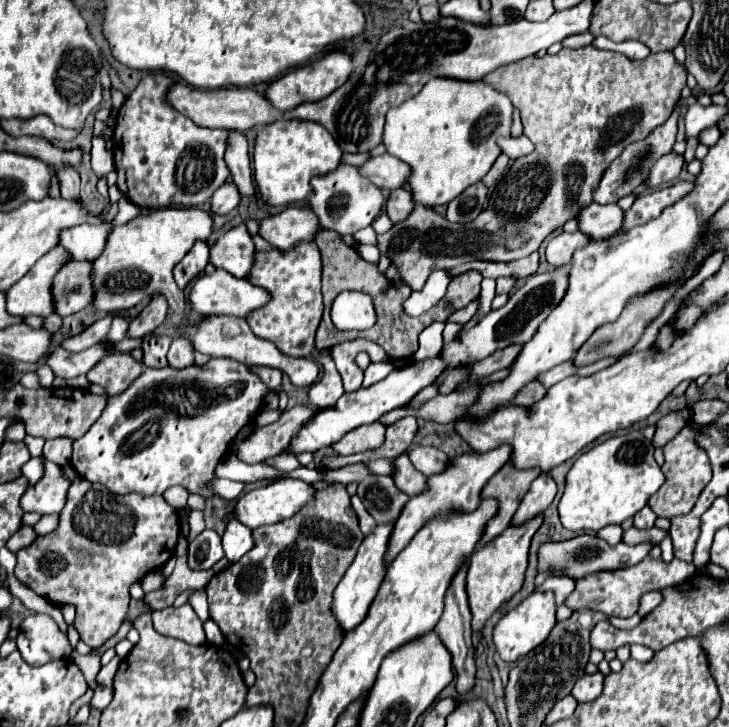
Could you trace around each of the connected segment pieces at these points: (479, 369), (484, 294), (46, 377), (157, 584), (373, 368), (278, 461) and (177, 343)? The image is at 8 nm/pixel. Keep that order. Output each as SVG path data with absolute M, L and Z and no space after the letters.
M511 344L511 346L503 348L503 350L497 350L497 352L493 352L489 358L485 358L485 360L481 360L479 364L471 366L471 372L473 372L477 378L483 378L483 376L489 376L489 374L493 374L493 372L497 372L497 370L505 370L505 368L509 368L509 366L517 360L521 348L523 348L521 344Z
M484 278L481 282L481 292L479 296L480 307L478 309L480 317L484 317L491 310L491 303L496 295L496 281Z
M42 366L36 369L35 371L39 377L40 386L43 388L51 388L55 375L53 371L47 366Z
M157 570L157 572L149 572L145 578L141 578L141 580L139 580L139 584L141 584L143 592L159 590L159 588L163 586L163 582L165 582L165 578L161 576L161 572L159 572L159 570Z
M377 362L377 364L369 364L367 370L363 372L363 388L369 388L371 384L383 380L389 372L393 370L393 366L389 366L389 362Z
M285 454L285 456L271 458L271 460L267 460L265 464L273 466L273 468L277 468L277 470L285 470L285 472L291 472L291 470L299 468L299 462L297 462L297 458L295 458L293 454Z
M175 338L169 352L167 352L167 362L171 368L187 368L193 364L193 346L185 338Z

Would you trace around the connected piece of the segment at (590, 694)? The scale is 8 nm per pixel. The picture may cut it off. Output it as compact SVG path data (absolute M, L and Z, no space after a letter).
M597 672L597 674L585 674L583 678L577 680L577 684L573 686L573 698L581 704L581 702L589 702L589 700L595 700L601 690L603 690L603 674Z

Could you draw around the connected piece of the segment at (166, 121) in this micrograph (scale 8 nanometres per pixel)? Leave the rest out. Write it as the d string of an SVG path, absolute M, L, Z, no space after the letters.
M163 72L147 74L147 76L137 84L137 88L127 96L125 104L121 106L121 110L119 110L119 114L117 114L117 124L115 124L115 130L113 130L113 142L115 142L115 146L113 146L115 170L117 170L117 176L119 176L119 178L117 178L117 188L123 192L123 196L125 196L129 202L133 202L133 204L139 206L139 208L157 210L157 208L169 208L171 204L173 204L173 206L183 206L183 208L197 208L197 206L205 204L205 202L213 196L213 192L215 192L221 184L225 184L227 178L231 176L231 172L229 172L229 168L227 168L227 164L225 164L225 150L227 150L229 132L197 126L193 120L189 120L187 116L183 116L181 112L177 112L177 110L167 102L167 92L169 92L169 88L171 88L173 84L175 84L175 80L173 80L171 76L167 76L167 74L163 74Z

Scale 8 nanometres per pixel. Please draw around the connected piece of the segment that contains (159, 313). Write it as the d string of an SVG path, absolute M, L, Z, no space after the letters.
M159 294L153 296L151 302L147 304L147 308L143 308L141 314L131 320L127 336L129 338L141 338L141 336L151 334L163 322L165 312L167 312L167 300Z

